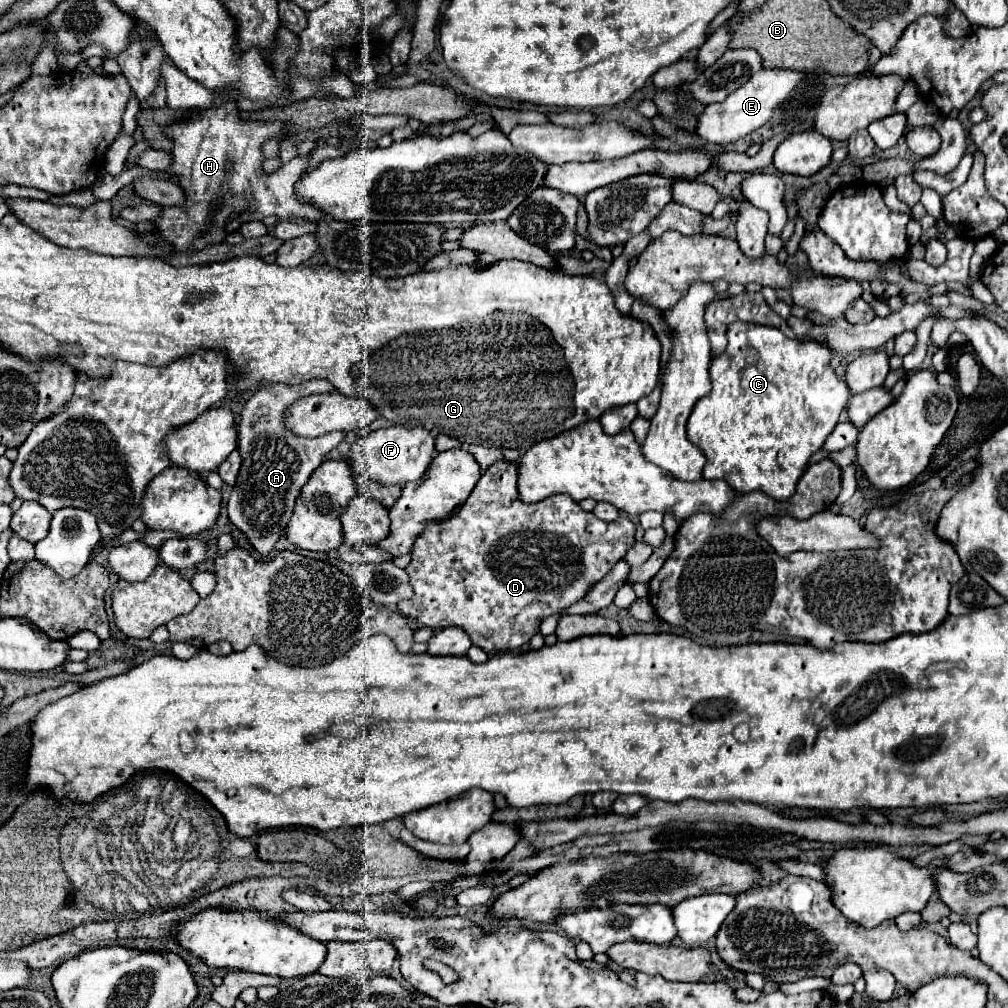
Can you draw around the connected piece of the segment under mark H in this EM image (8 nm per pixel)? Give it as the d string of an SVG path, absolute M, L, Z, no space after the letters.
M224 92L224 98L226 102L222 106L208 108L202 116L194 116L190 122L166 128L166 134L174 140L174 158L168 172L182 178L180 186L186 194L186 206L164 206L156 224L164 234L164 240L176 250L200 250L208 244L218 244L244 222L262 220L272 214L278 218L324 220L324 214L318 208L306 206L294 198L298 174L304 172L313 151L303 157L294 157L266 176L262 172L260 146L268 138L284 138L284 126L280 122L244 122L234 106L234 94Z

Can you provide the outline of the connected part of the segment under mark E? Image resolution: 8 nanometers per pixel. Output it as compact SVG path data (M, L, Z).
M760 70L724 102L708 104L696 124L696 134L706 138L710 144L730 144L742 140L744 136L762 128L778 112L778 106L782 106L782 102L786 102L786 98L790 98L796 86L800 86L804 80L806 74L796 70Z

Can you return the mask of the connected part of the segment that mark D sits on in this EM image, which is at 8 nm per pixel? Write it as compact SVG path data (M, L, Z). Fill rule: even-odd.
M500 460L496 464L492 464L480 478L480 482L476 484L474 492L468 496L468 500L458 506L446 520L438 520L438 522L428 522L426 530L416 538L414 546L412 546L412 560L410 564L406 566L406 572L410 576L410 586L414 590L412 598L404 600L398 604L398 610L410 618L410 620L416 620L420 626L426 626L426 628L432 628L432 630L438 630L438 628L446 628L446 626L458 626L462 628L472 644L480 646L482 650L486 650L486 654L498 654L498 652L506 652L506 650L516 650L524 644L530 642L530 638L538 632L538 626L540 622L546 618L546 616L552 616L552 614L564 614L566 606L572 606L574 602L582 602L582 598L586 596L586 590L590 590L590 586L594 586L596 582L600 582L610 570L612 566L626 556L626 552L634 546L636 542L636 526L634 522L620 514L620 518L616 518L614 522L602 522L598 520L592 512L584 512L578 502L574 502L568 494L552 494L550 498L544 498L542 502L536 502L536 504L526 504L518 498L518 486L516 486L516 474L518 474L518 464L514 462L508 462L508 460Z

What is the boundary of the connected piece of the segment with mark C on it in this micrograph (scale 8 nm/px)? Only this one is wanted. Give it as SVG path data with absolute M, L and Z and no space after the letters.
M734 322L734 324L728 326L728 348L726 348L726 352L720 354L710 364L710 378L712 378L712 390L710 390L710 394L702 396L696 402L696 406L694 406L694 410L692 410L690 418L688 418L688 426L686 426L688 440L694 446L698 446L702 450L702 454L706 456L706 466L704 466L704 472L702 472L704 480L726 480L740 494L760 490L760 492L768 494L774 500L786 500L786 498L794 496L798 478L806 470L806 464L808 464L810 456L814 452L818 452L822 448L822 444L826 442L826 438L832 434L834 426L840 420L840 414L846 408L848 398L850 398L850 388L830 368L830 352L824 346L820 346L818 342L792 340L792 338L784 336L778 328L772 328L772 326L762 326L762 324L752 324L752 322Z

